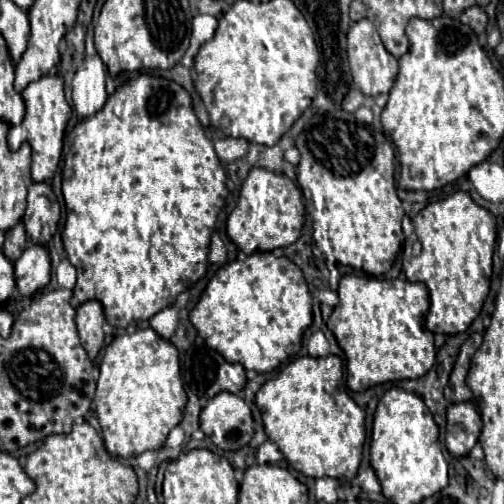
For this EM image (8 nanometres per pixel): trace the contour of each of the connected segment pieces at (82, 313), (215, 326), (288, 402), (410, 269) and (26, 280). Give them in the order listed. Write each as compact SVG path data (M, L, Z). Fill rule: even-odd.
M99 300L83 302L77 308L75 322L77 322L83 348L87 350L89 358L95 358L103 346L103 324L105 324L103 306L99 304Z
M253 252L245 260L229 262L217 270L201 294L197 306L191 310L189 320L205 344L215 348L225 360L239 362L245 370L273 372L299 352L303 332L313 322L311 300L303 272L289 258L277 258L273 252Z
M339 356L295 358L277 378L257 392L265 434L279 446L289 466L311 478L331 476L349 482L359 468L365 444L365 412L351 400L345 388Z
M455 192L445 200L427 204L412 223L419 241L413 244L414 256L403 262L403 270L407 280L423 282L429 288L431 306L425 326L433 334L437 334L437 328L441 330L439 334L449 336L465 332L479 316L489 294L491 258L497 240L495 216L477 206L467 192Z
M27 246L13 268L15 284L23 296L33 296L51 280L51 260L43 246Z

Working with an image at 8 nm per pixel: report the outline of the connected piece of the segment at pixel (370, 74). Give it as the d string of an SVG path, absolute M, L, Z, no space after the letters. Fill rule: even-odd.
M363 18L359 22L355 22L349 28L347 34L347 58L349 58L349 66L351 66L351 76L355 80L355 86L367 94L367 96L377 96L377 94L387 94L393 88L399 64L397 58L391 56L385 46L381 44L381 38L377 34L377 28L371 24L371 20Z

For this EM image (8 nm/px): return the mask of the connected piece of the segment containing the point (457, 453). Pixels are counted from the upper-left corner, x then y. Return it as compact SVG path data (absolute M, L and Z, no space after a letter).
M471 402L453 404L447 410L447 436L445 446L451 456L461 458L471 452L481 434L483 422Z

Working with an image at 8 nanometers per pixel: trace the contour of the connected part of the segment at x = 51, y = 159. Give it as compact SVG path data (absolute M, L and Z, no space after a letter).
M43 76L37 82L31 82L21 96L25 102L25 118L19 126L9 128L9 150L15 152L21 144L27 142L33 150L33 166L31 166L33 182L49 182L61 160L65 124L71 114L71 108L63 94L63 80L59 76Z

